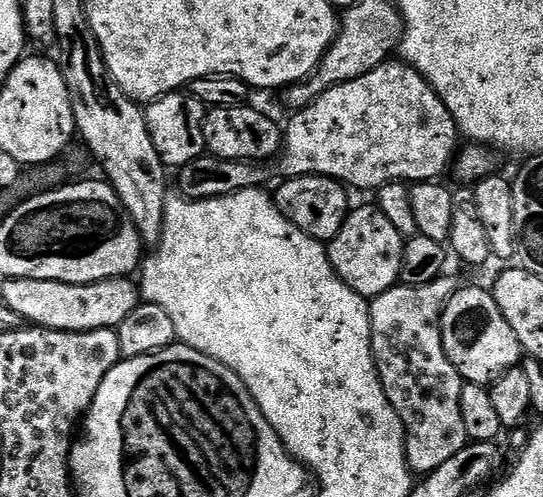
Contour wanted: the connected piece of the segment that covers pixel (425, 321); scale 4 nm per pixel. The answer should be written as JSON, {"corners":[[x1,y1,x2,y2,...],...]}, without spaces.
{"corners":[[443,274,435,282,423,286,398,286,387,290,381,296,372,297,369,306,371,318,371,338,373,339,373,357,377,363,377,373,385,387,391,406,399,414,401,426,405,429,405,460,410,469,417,474,435,471,451,454,455,454,467,443,461,418,461,389,463,381,459,370,447,358,443,350,441,333,441,315,447,302,459,287,449,274]]}

